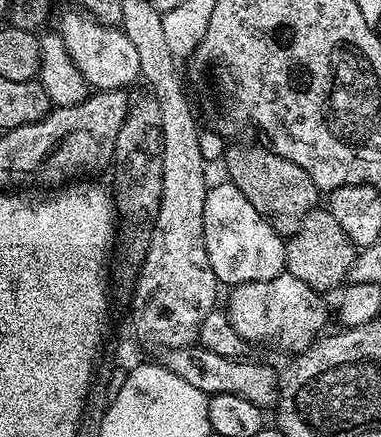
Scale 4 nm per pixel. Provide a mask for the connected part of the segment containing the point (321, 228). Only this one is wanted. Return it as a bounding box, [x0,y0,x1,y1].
[285,207,357,291]

